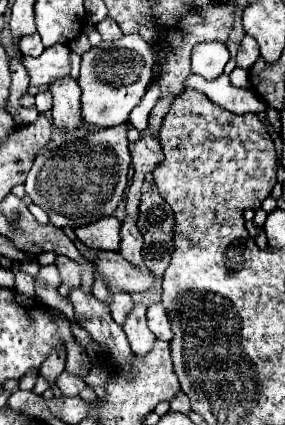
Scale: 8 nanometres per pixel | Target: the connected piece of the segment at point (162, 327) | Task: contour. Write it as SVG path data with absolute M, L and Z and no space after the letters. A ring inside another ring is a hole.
M152 304L148 308L148 328L154 332L156 338L160 340L172 340L172 330L170 330L170 320L162 304Z

